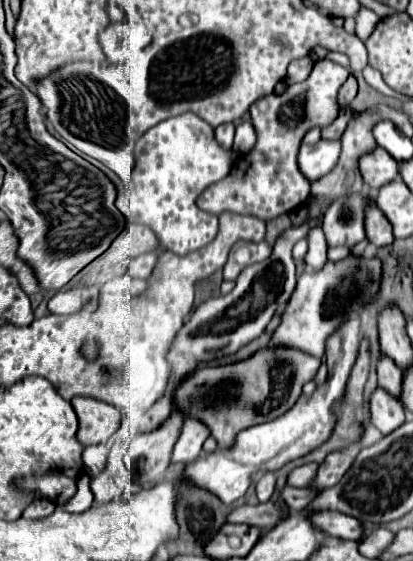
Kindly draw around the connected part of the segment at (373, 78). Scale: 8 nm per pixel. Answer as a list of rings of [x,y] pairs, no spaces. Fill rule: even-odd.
[[[367,66],[365,70],[363,70],[363,76],[365,76],[365,80],[377,90],[377,92],[381,92],[381,94],[385,94],[385,96],[391,96],[391,98],[395,98],[395,90],[391,90],[385,82],[383,82],[383,78],[381,78],[381,74],[377,72],[377,70],[373,70],[371,66]]]

